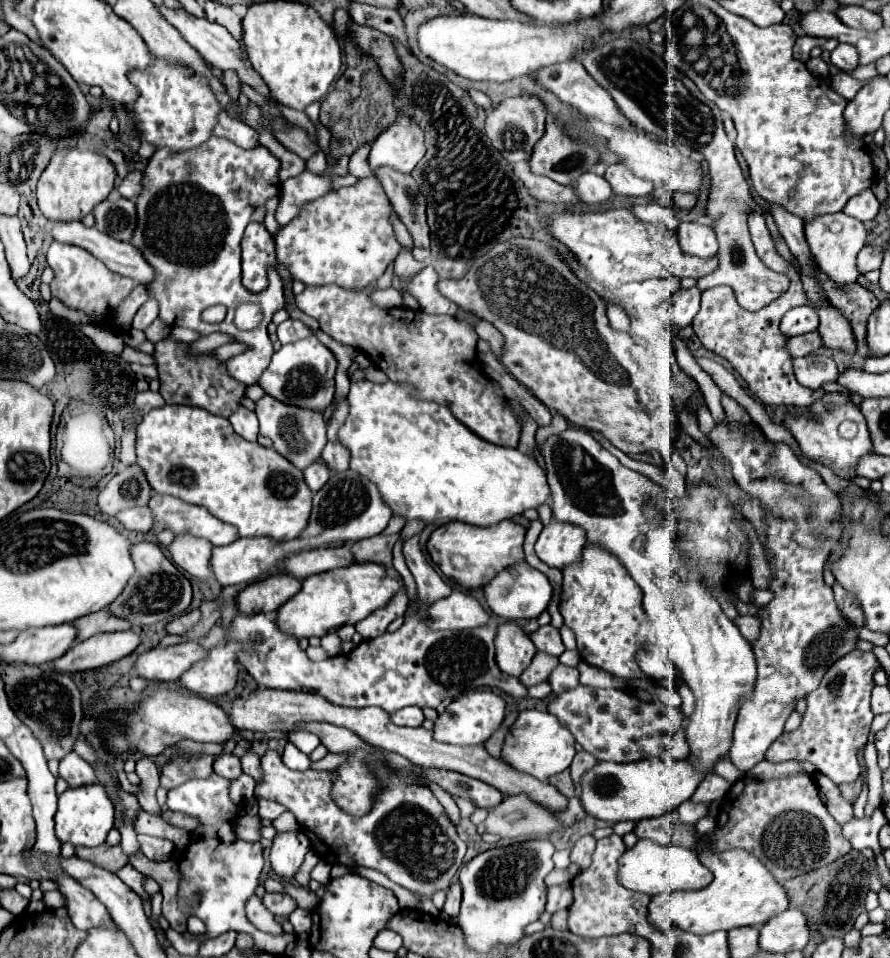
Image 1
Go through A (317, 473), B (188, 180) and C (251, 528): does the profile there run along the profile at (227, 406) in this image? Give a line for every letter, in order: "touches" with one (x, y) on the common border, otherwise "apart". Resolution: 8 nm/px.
A: apart
B: touches (232, 376)
C: touches (198, 407)

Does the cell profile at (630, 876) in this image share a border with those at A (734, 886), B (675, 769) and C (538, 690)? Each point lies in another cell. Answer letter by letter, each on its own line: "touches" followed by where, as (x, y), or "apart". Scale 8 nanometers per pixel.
A: touches (708, 869)
B: apart
C: apart

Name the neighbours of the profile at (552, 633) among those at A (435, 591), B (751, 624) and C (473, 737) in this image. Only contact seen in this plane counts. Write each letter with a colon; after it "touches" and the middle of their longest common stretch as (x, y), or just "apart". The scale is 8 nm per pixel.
A: apart
B: apart
C: apart

